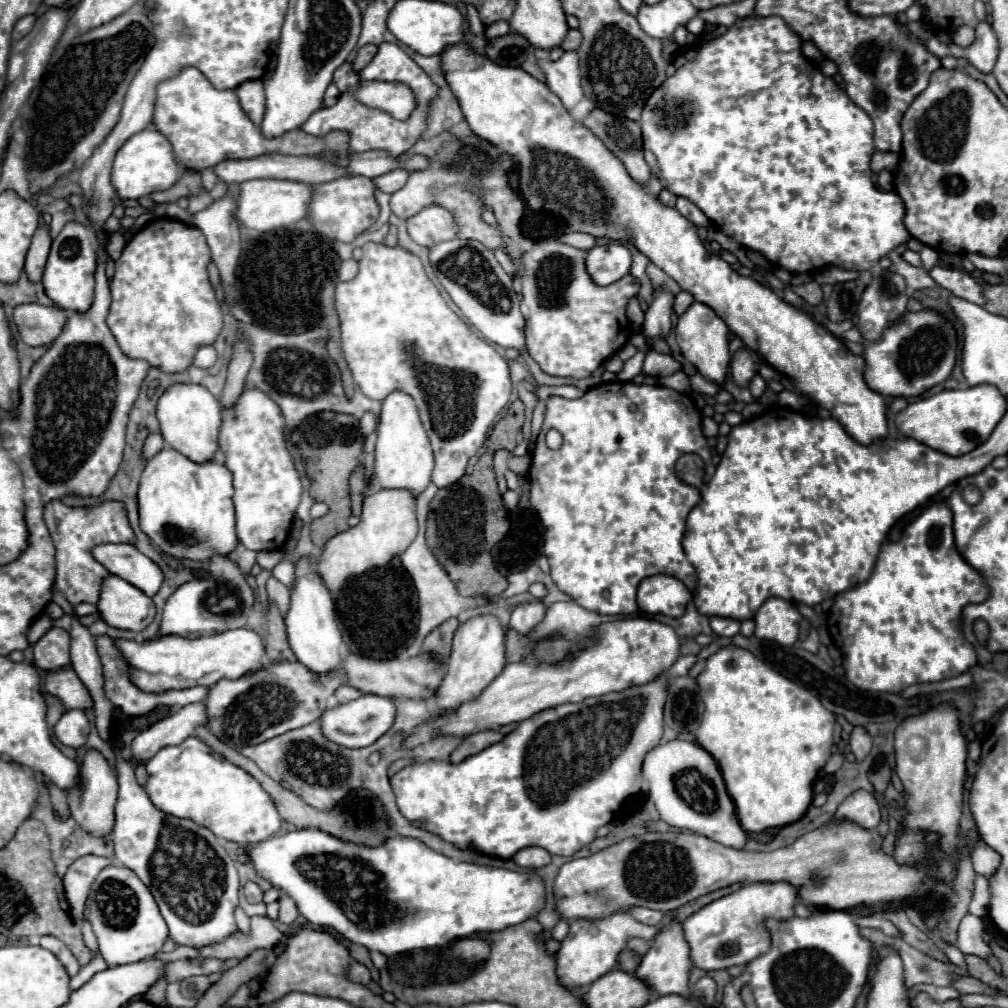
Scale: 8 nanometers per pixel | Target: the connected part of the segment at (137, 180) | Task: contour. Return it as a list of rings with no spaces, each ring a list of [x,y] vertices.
[[[147,128],[131,136],[119,148],[113,162],[113,172],[111,172],[111,184],[117,190],[121,200],[139,200],[143,196],[149,196],[151,192],[167,190],[171,188],[171,184],[177,182],[177,178],[179,178],[179,172],[177,172],[177,162],[171,152],[171,144],[161,132],[153,128]]]

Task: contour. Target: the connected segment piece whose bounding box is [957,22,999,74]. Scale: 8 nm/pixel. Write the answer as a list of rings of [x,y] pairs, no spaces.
[[[985,22],[985,44],[981,40],[973,42],[969,48],[959,48],[957,56],[969,60],[979,72],[989,74],[997,62],[997,54],[999,54],[999,44],[997,44],[997,36],[993,32],[993,28]]]

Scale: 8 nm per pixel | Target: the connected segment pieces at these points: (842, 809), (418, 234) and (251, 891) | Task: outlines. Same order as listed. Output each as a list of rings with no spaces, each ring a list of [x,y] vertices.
[[[857,790],[839,804],[835,818],[837,820],[853,820],[853,822],[861,824],[863,828],[875,830],[877,824],[881,822],[881,806],[871,792]]]
[[[441,206],[423,208],[419,214],[407,220],[407,228],[409,236],[425,248],[431,248],[445,240],[453,240],[457,234],[457,226],[451,212]]]
[[[247,882],[243,886],[243,894],[249,902],[263,902],[263,890],[255,882]]]

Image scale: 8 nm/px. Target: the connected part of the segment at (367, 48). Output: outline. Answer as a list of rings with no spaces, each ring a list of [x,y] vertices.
[[[365,44],[363,48],[359,48],[359,50],[357,50],[357,56],[355,56],[355,60],[353,60],[355,70],[363,70],[363,68],[373,60],[373,56],[375,56],[377,50],[379,50],[379,48],[377,48],[375,44]]]

